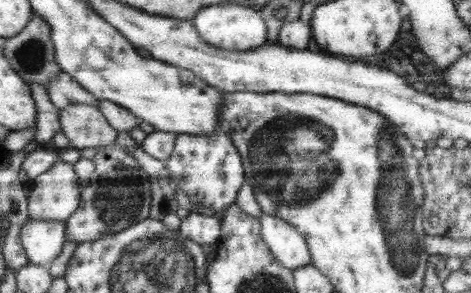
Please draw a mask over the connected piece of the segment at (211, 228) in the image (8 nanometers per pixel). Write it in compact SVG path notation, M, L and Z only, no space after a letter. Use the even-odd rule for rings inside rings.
M190 213L181 220L179 231L183 237L187 237L187 239L203 247L208 244L214 244L219 239L221 221L218 217Z

